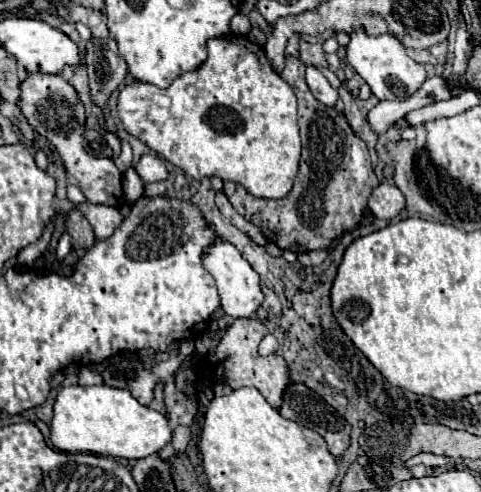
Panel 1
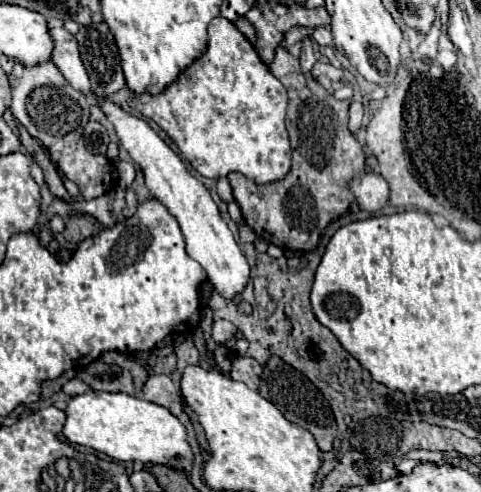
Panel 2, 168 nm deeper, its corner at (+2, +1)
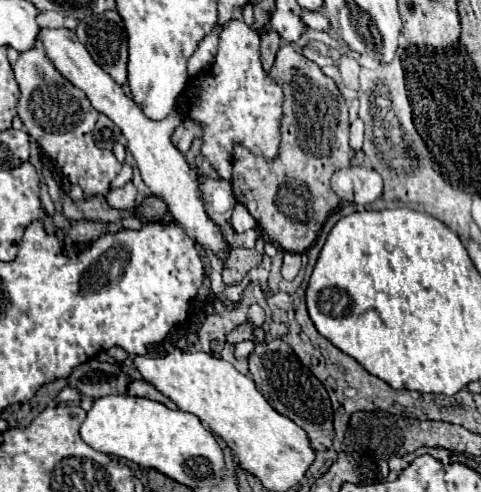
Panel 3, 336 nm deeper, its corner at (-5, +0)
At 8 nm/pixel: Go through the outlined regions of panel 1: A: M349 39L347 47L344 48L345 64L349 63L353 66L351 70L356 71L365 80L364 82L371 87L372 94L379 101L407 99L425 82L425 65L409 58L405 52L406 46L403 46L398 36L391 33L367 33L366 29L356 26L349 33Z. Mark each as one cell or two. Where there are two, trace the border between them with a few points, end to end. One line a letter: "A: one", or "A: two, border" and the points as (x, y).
A: one

